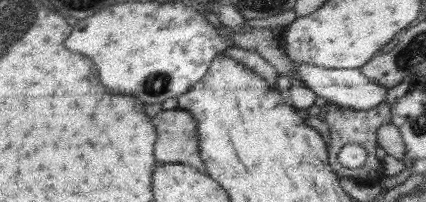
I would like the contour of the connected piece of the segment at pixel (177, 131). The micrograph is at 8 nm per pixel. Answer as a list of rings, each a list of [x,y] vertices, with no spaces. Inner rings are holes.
[[[178,107],[160,111],[152,123],[158,131],[154,157],[160,163],[184,164],[206,174],[199,152],[197,121],[189,111]]]

